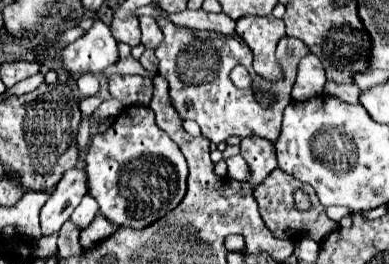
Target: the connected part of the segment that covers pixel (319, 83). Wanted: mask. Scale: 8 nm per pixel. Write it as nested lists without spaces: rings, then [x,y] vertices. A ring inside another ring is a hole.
[[[313,53],[305,55],[297,67],[297,79],[295,79],[295,85],[291,91],[293,101],[305,101],[309,97],[321,95],[325,81],[327,79],[325,79],[321,61],[317,61],[317,57],[313,57]]]

